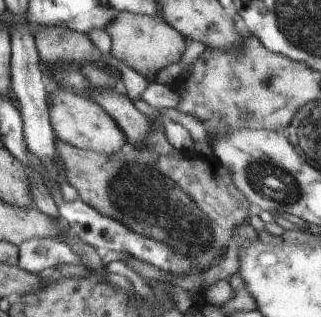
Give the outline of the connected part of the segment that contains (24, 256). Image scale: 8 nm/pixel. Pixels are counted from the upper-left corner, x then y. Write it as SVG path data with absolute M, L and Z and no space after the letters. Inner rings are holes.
M33 237L19 247L19 266L26 271L41 273L59 264L79 264L80 258L70 245L57 237Z

